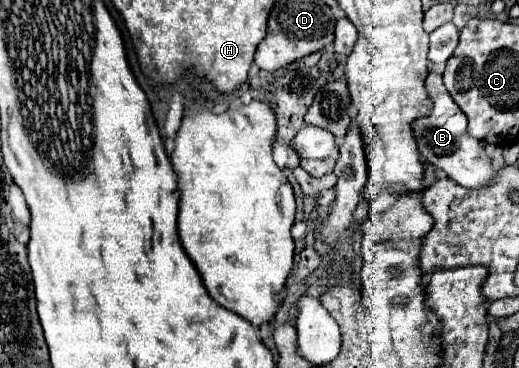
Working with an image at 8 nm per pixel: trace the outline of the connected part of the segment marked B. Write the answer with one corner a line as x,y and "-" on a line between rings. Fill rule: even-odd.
429,72
425,78
425,90
433,104
431,112
427,116
419,116
413,122
413,134
415,134
415,142
417,142
421,156
429,164
441,168
449,178
453,178
457,184
461,184
465,188
485,186
495,176
497,170
491,166
491,162
483,150
483,142
469,136
467,118
465,118
463,110
459,110
459,106
455,106
455,100
451,98
451,94
447,94
441,74

